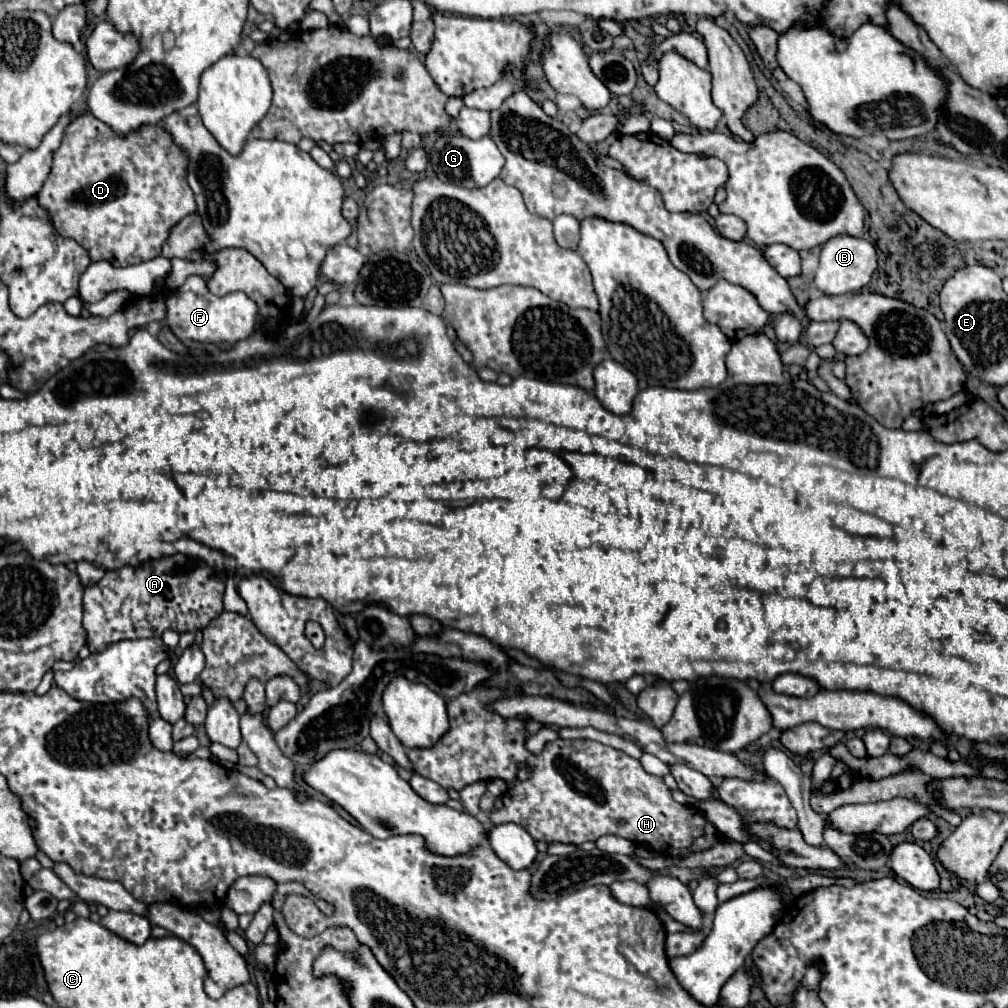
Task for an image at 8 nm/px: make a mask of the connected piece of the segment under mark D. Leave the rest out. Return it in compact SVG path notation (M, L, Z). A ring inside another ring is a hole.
M91 113L73 119L67 127L61 147L53 155L51 173L37 197L63 237L71 237L85 247L91 261L109 261L115 267L137 265L161 255L169 231L197 209L187 185L187 153L173 143L167 131L159 125L145 125L121 137Z

